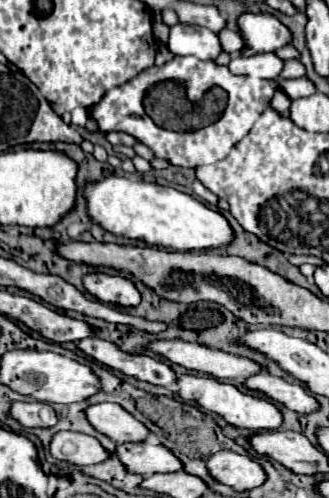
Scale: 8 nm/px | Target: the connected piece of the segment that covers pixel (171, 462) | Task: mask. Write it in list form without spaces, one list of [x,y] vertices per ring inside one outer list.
[[[122,444],[116,450],[122,460],[122,464],[126,466],[128,472],[134,474],[158,474],[158,472],[180,472],[184,470],[184,464],[180,462],[180,458],[168,450],[162,444]]]

